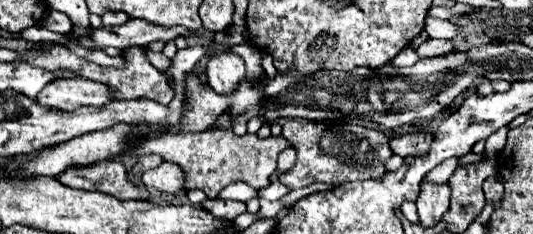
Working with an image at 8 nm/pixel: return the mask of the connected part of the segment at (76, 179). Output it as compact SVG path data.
M105 160L87 168L69 168L69 172L59 176L59 182L79 190L99 190L119 200L149 200L149 190L145 186L135 186L125 172L121 162Z

